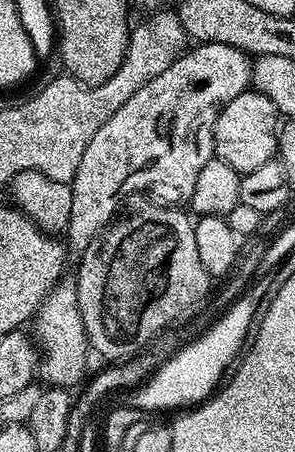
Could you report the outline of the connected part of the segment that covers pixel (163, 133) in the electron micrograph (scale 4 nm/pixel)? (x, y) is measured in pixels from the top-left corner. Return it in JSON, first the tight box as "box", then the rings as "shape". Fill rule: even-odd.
{"box":[63,43,250,253],"shape":[[[197,43],[173,61],[163,75],[155,75],[151,83],[139,87],[95,131],[95,139],[87,143],[87,151],[79,159],[72,183],[70,221],[63,232],[69,236],[68,252],[82,253],[114,220],[121,200],[136,189],[157,189],[156,200],[169,207],[187,203],[203,163],[215,156],[213,128],[218,112],[250,85],[250,54],[227,47],[227,43]]]}

